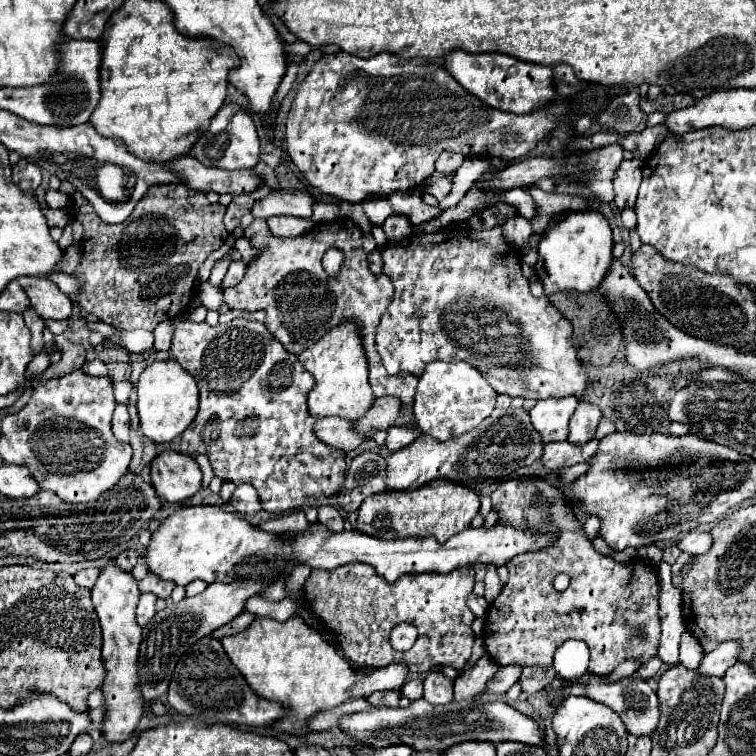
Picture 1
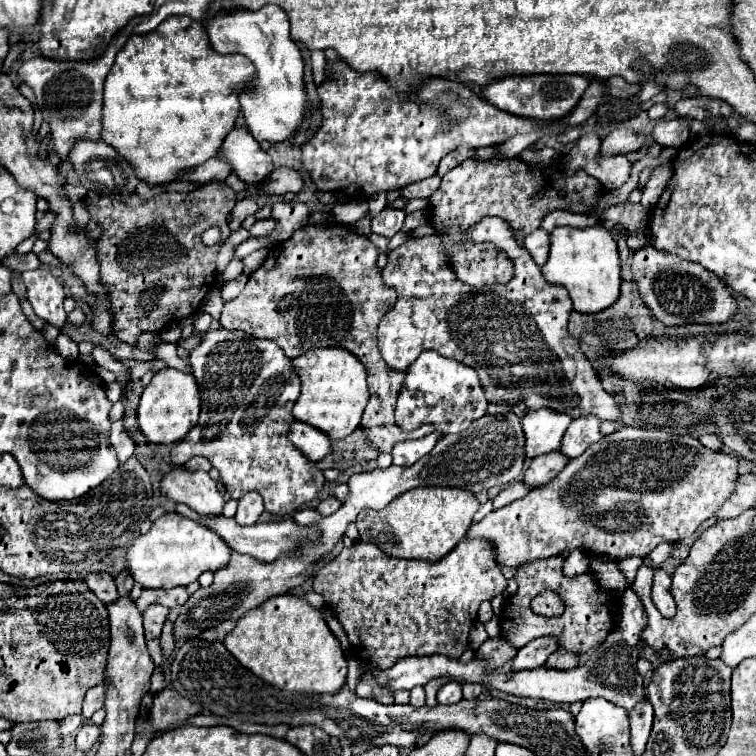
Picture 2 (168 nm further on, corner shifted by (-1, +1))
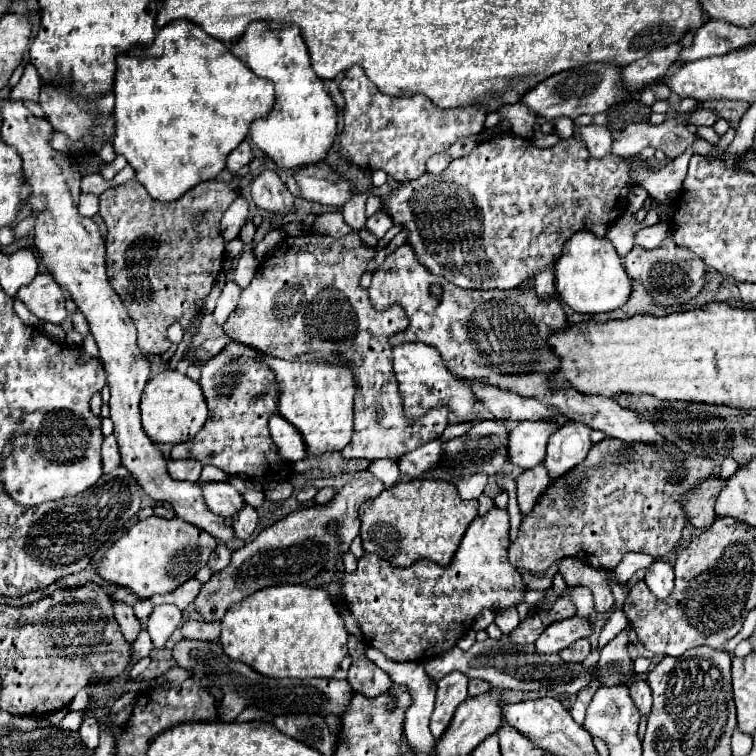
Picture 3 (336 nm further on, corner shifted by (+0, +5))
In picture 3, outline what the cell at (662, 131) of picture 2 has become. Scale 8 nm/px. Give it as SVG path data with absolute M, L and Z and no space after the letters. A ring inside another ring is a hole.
M709 108L697 110L697 112L693 114L693 124L695 124L695 126L713 126L717 120L719 120L719 116L717 116L713 110L709 110Z

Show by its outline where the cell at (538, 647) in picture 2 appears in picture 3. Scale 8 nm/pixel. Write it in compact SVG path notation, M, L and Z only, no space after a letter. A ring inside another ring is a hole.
M579 616L553 622L535 642L535 652L537 654L559 654L567 646L571 646L575 640L589 638L593 628L595 624L591 620L579 618Z

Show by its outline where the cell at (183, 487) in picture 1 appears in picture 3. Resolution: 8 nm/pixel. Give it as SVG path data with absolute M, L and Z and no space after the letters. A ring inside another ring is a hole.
M229 482L205 484L205 486L201 486L201 490L203 490L203 496L205 496L209 508L223 518L235 516L245 506L243 496Z

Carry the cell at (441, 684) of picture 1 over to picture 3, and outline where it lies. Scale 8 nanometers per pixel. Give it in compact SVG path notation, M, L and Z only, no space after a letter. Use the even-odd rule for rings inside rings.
M461 672L447 674L441 682L437 682L437 698L435 710L431 714L431 734L439 740L449 728L457 706L467 698L467 678Z

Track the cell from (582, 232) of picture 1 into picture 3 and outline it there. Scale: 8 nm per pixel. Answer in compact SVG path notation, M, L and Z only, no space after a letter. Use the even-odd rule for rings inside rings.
M587 230L573 234L565 242L561 260L555 264L555 288L559 298L579 314L599 314L621 308L633 290L613 244L607 238L597 238Z

